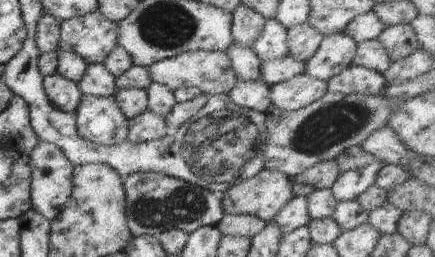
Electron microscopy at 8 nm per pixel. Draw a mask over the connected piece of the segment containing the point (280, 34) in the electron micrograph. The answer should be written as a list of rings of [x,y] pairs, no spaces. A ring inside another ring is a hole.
[[[266,19],[264,28],[260,30],[252,44],[253,51],[261,62],[278,60],[288,56],[287,30],[274,19]]]

